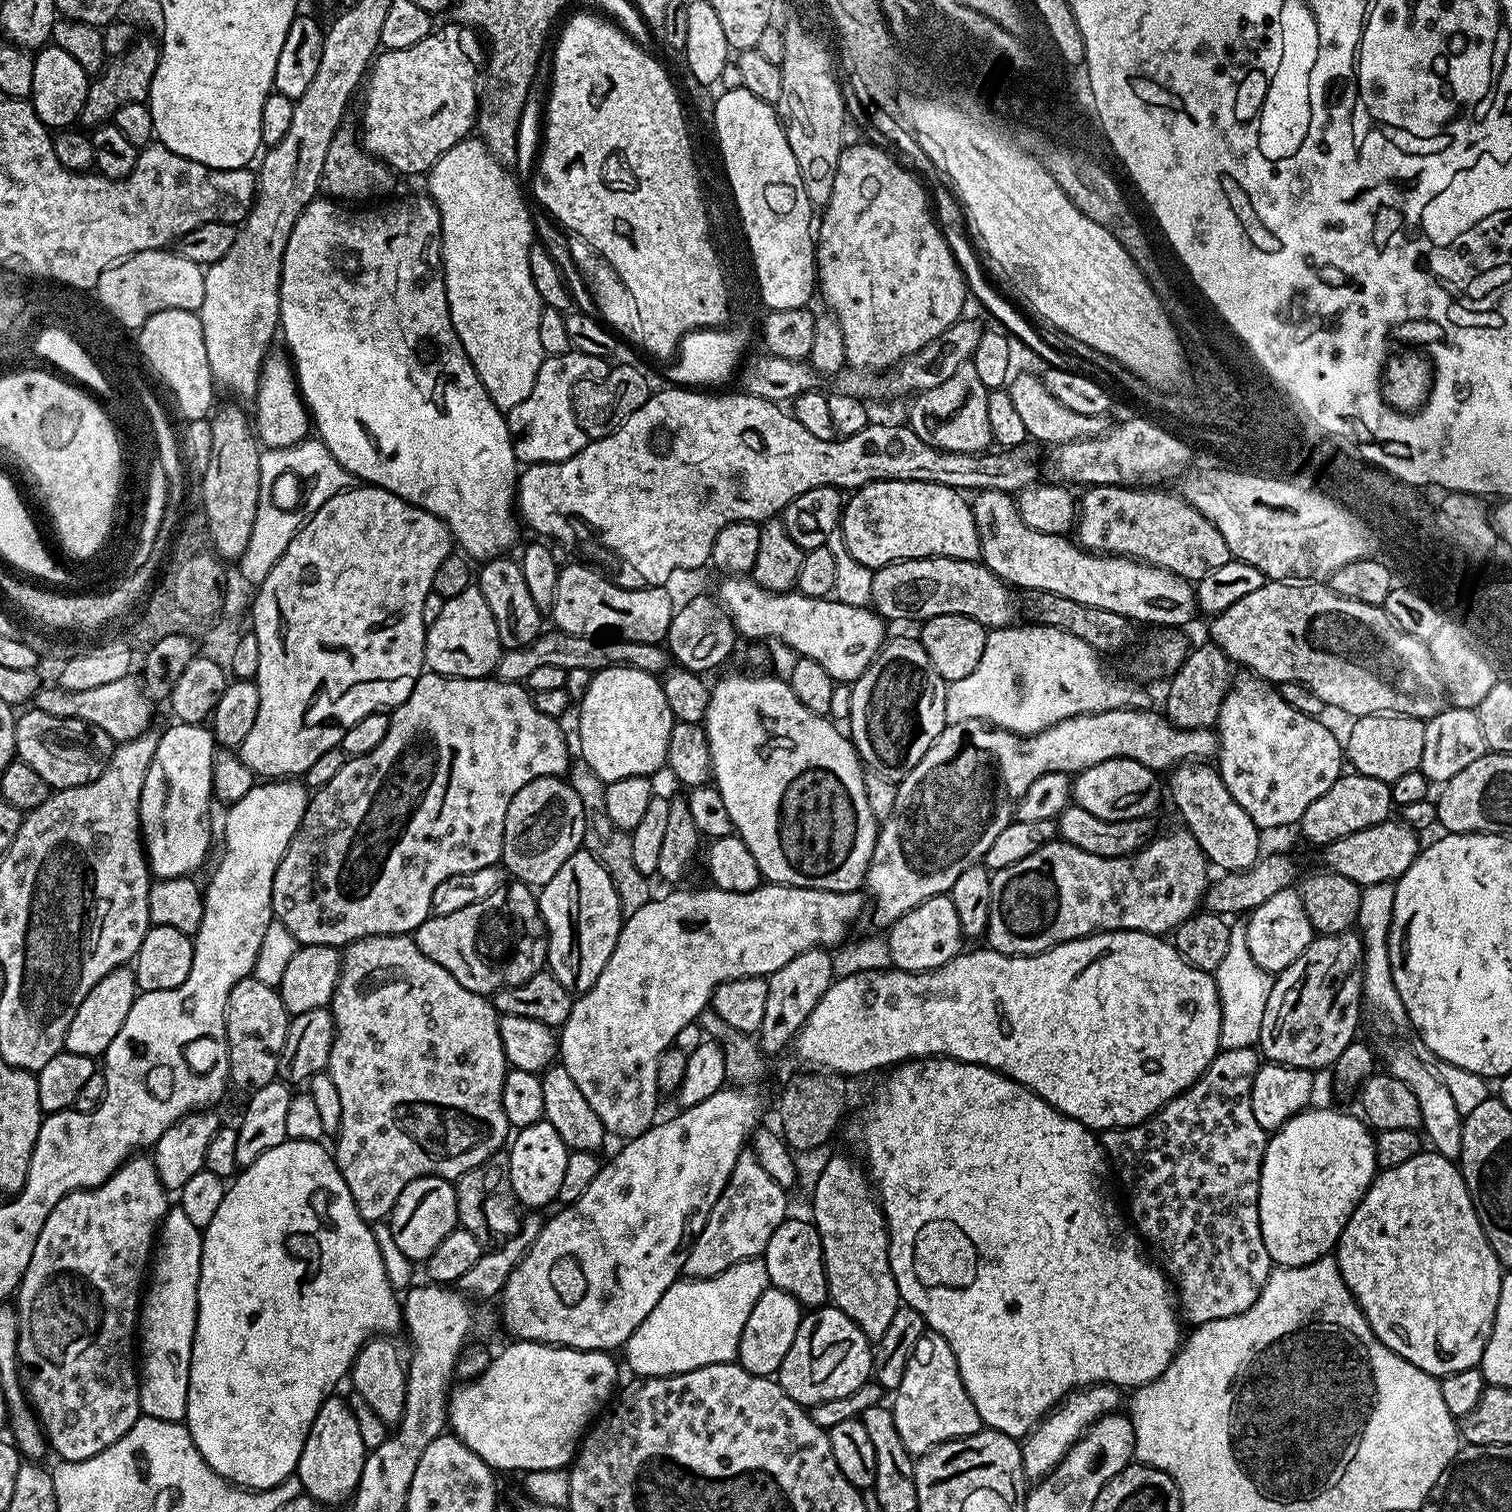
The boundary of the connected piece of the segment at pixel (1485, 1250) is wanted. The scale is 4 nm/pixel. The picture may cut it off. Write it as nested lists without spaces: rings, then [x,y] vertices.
[[[1421,1150],[1417,1156],[1410,1158],[1410,1162],[1402,1162],[1402,1166],[1383,1169],[1366,1190],[1366,1194],[1354,1210],[1350,1222],[1346,1222],[1340,1235],[1340,1241],[1334,1249],[1334,1255],[1338,1270],[1344,1279],[1344,1285],[1350,1290],[1350,1294],[1356,1300],[1356,1305],[1362,1310],[1370,1330],[1374,1330],[1378,1339],[1390,1350],[1394,1350],[1394,1354],[1406,1358],[1406,1362],[1418,1366],[1418,1370],[1437,1378],[1479,1365],[1486,1342],[1492,1333],[1494,1318],[1498,1310],[1502,1265],[1482,1230],[1482,1222],[1478,1218],[1476,1207],[1470,1198],[1464,1176],[1460,1173],[1456,1160],[1447,1160],[1445,1156],[1440,1156],[1435,1150]]]

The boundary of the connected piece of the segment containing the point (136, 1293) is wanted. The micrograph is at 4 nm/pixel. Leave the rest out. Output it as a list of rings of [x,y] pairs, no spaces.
[[[137,1154],[125,1160],[123,1166],[98,1187],[84,1188],[81,1192],[66,1194],[66,1198],[62,1198],[62,1202],[58,1202],[58,1206],[50,1210],[50,1218],[46,1218],[46,1226],[42,1226],[42,1234],[38,1234],[38,1243],[34,1246],[30,1266],[26,1266],[26,1274],[14,1296],[14,1307],[20,1323],[18,1358],[27,1399],[35,1409],[51,1451],[56,1451],[61,1461],[82,1462],[86,1458],[94,1458],[94,1454],[118,1442],[118,1438],[122,1438],[122,1434],[126,1434],[126,1430],[130,1430],[130,1426],[134,1426],[134,1422],[142,1415],[139,1402],[138,1348],[134,1343],[134,1337],[138,1332],[142,1293],[146,1288],[146,1277],[149,1275],[150,1261],[154,1256],[158,1229],[170,1207],[168,1199],[170,1199],[169,1193],[158,1178],[158,1170],[151,1155]]]

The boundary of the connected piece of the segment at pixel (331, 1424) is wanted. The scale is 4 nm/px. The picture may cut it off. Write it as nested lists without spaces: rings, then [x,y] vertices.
[[[333,1394],[322,1402],[314,1422],[308,1428],[308,1437],[302,1446],[300,1461],[296,1464],[295,1475],[300,1477],[301,1489],[317,1504],[340,1504],[351,1501],[362,1478],[362,1466],[366,1449],[358,1422],[347,1399]]]

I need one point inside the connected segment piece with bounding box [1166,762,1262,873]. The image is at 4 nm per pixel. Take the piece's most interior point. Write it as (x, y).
(1227, 835)

